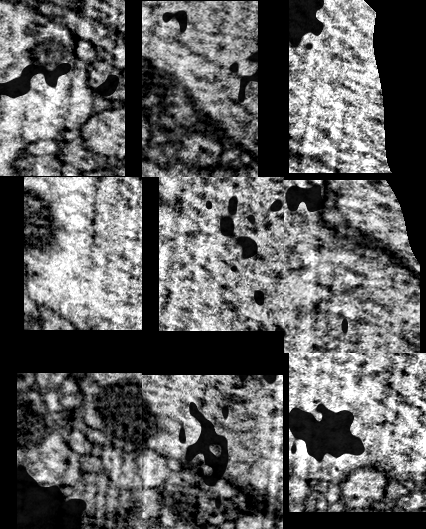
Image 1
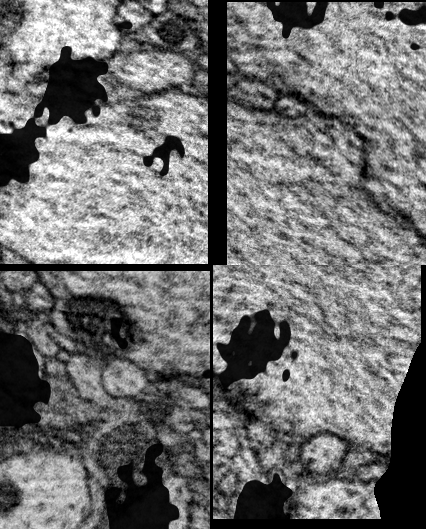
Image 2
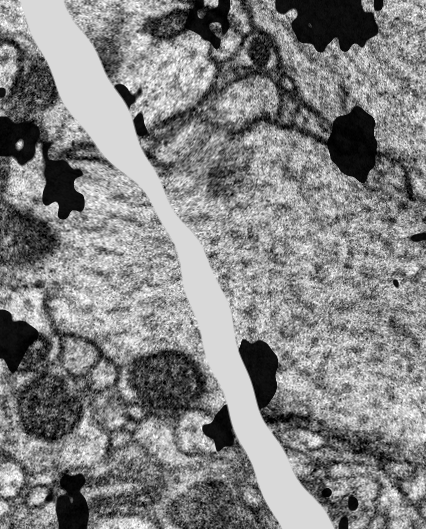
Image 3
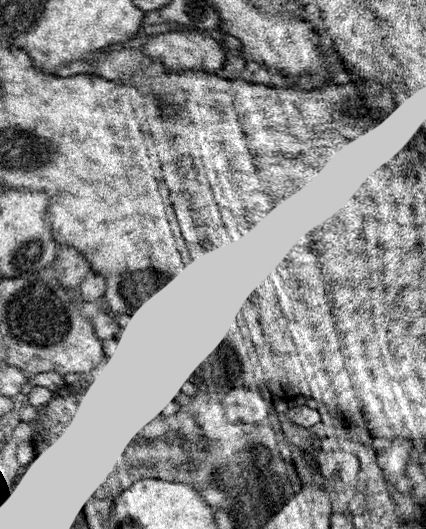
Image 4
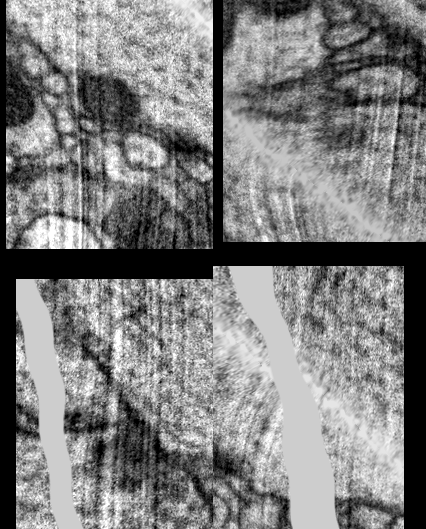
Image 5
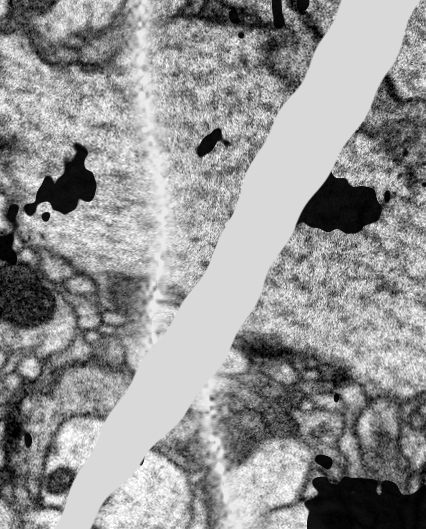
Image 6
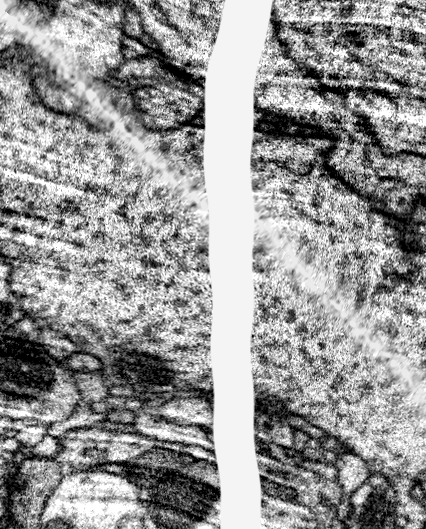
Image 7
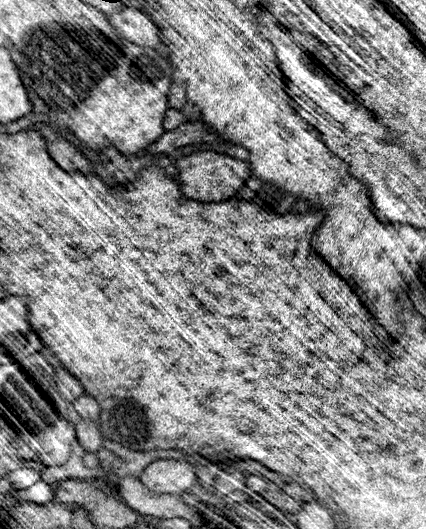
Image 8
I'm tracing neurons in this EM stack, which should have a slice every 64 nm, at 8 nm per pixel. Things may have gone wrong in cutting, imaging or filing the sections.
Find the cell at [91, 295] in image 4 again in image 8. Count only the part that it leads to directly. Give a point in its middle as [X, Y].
[88, 409]

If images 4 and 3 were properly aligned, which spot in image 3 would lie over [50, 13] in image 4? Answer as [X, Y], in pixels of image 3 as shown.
[124, 73]

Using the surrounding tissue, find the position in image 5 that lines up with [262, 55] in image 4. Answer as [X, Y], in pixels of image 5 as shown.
[26, 396]

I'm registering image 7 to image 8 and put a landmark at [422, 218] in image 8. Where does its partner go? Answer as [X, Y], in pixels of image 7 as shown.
[425, 147]

